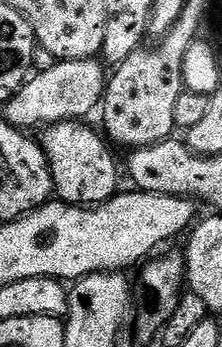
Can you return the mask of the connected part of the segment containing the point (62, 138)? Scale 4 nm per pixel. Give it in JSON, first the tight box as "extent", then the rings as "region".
{"extent":[42,121,122,207],"region":[[[69,121],[45,126],[42,146],[50,165],[55,198],[61,203],[95,207],[117,194],[119,187],[116,186],[120,183],[120,175],[122,179],[122,171],[116,168],[113,148],[106,142],[105,136],[86,124],[84,121]]]}

